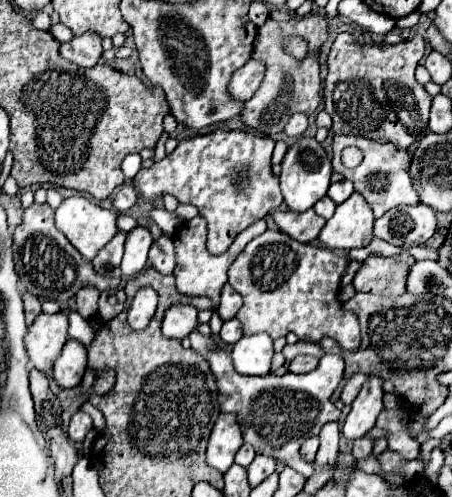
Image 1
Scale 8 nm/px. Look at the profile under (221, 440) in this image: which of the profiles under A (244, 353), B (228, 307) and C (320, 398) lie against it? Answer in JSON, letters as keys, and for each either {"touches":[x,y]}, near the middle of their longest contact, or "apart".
{"A":"apart","B":"apart","C":{"touches":[238,423]}}

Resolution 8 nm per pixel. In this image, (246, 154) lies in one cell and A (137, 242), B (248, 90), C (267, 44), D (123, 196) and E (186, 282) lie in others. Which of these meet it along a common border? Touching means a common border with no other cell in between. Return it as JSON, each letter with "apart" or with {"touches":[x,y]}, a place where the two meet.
{"A":"apart","B":"apart","C":{"touches":[258,132]},"D":{"touches":[134,188]},"E":{"touches":[231,243]}}

